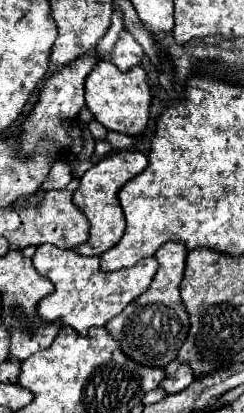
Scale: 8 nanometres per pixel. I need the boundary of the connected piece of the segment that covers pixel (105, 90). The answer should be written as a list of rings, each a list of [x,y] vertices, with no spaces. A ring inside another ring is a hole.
[[[100,59],[86,77],[86,107],[108,131],[120,131],[132,137],[140,135],[146,129],[150,109],[150,87],[146,83],[144,69],[132,67],[130,71],[122,73],[108,59]]]

